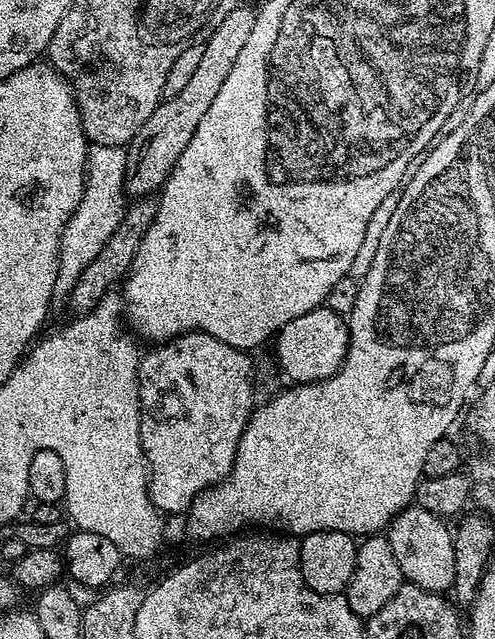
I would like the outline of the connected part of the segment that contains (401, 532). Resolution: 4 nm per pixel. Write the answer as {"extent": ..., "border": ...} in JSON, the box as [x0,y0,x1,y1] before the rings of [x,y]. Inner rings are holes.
{"extent":[386,506,454,593],"border":[[[409,506],[394,516],[386,529],[391,549],[398,558],[399,568],[409,583],[428,592],[447,593],[454,580],[453,531],[441,517],[421,508]]]}

